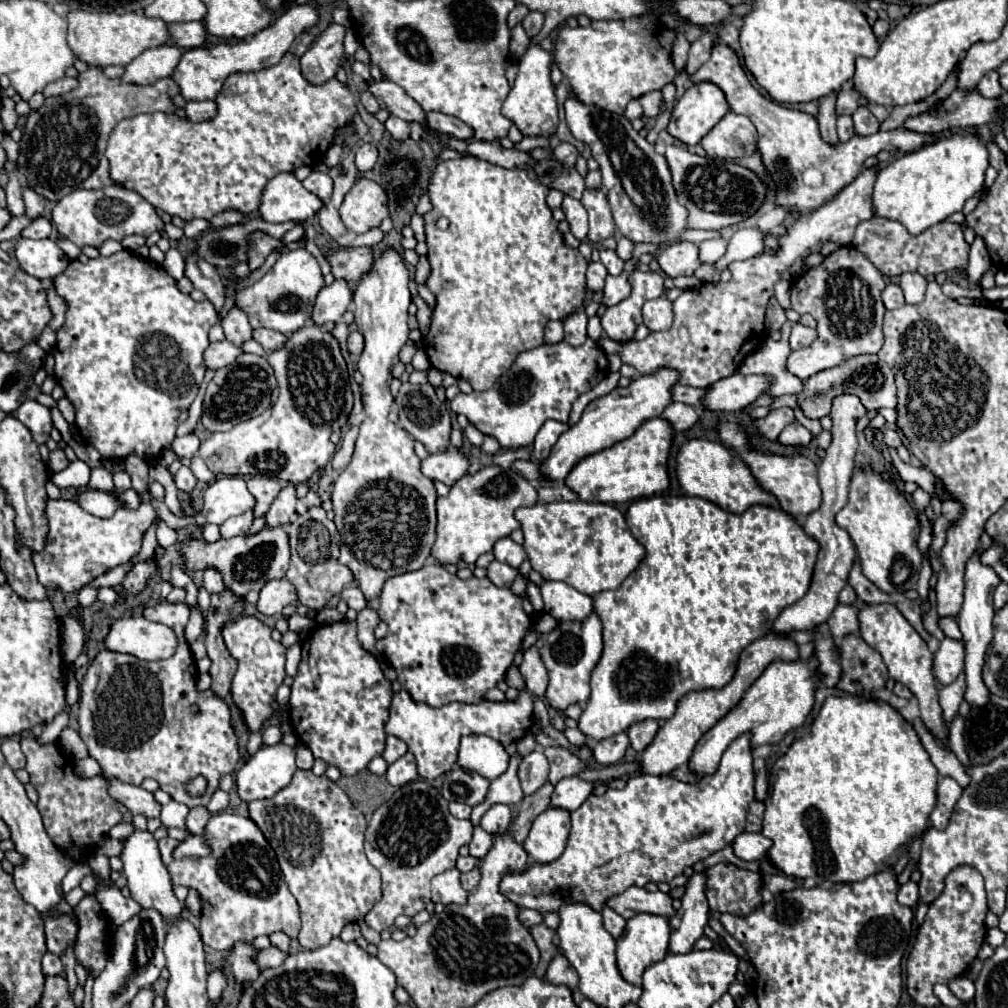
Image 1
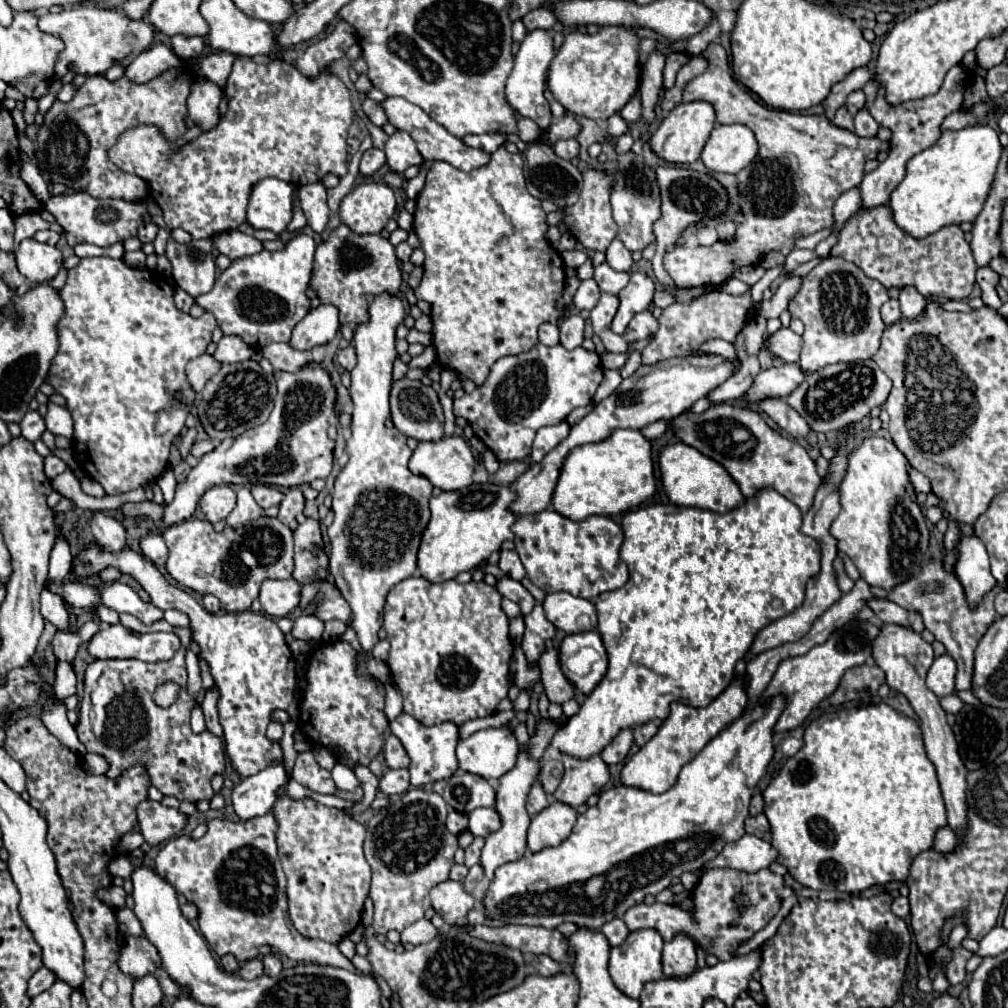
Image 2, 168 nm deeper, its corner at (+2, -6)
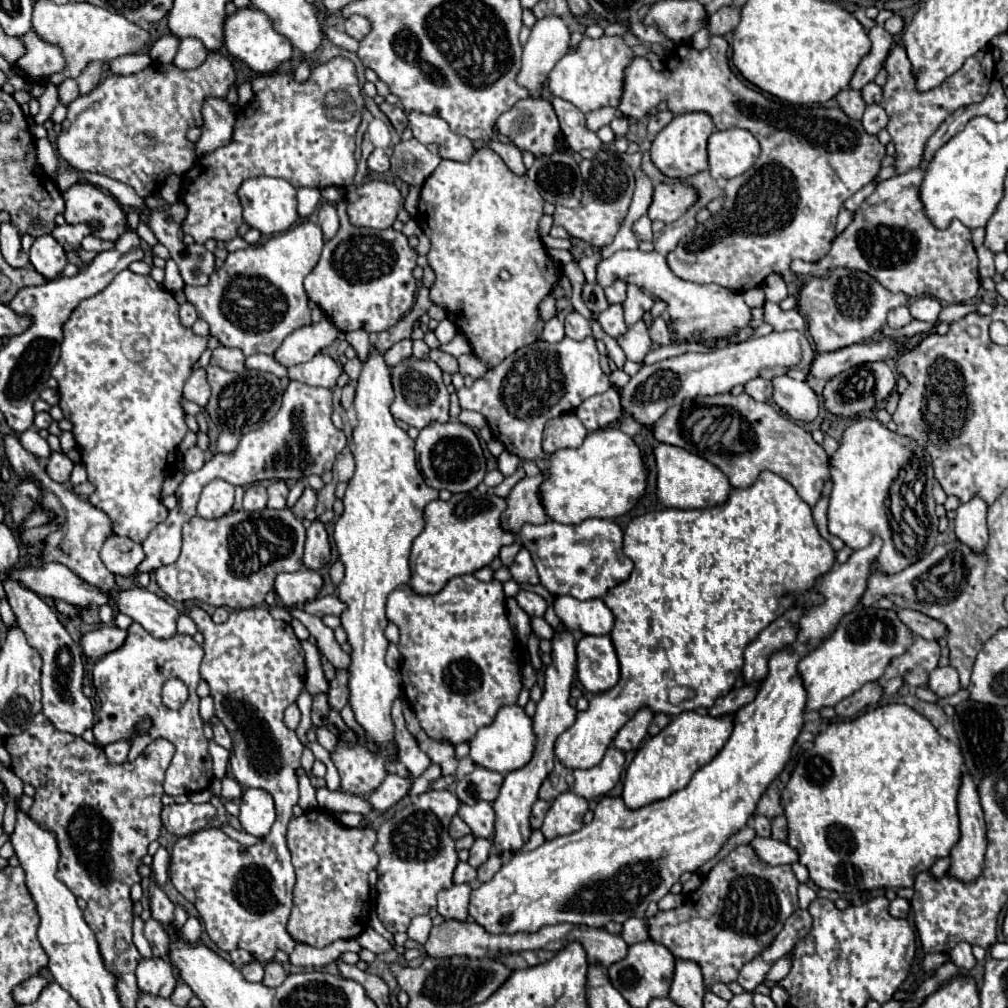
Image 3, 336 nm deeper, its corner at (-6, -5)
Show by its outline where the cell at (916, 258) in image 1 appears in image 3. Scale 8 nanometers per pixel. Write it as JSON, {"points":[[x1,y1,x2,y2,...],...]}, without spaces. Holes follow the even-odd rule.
{"points":[[925,167,911,169,909,173,895,175,881,181,873,195,869,195,855,211,851,225,837,235,831,251,819,263,793,261,793,273,821,277,837,267,865,271,875,277,885,289,893,293,905,293,907,297,931,295,945,303,967,303,977,295,979,271,977,253,971,243,971,229,953,219,947,229,937,229,925,211,921,209,921,197,917,189,925,177]]}

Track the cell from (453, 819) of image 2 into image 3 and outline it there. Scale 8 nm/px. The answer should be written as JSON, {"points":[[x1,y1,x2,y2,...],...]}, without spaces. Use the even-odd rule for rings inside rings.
{"points":[[455,815,453,821,451,821,451,825,449,825,449,835,451,835,453,839,459,839,459,837,469,835,469,833,471,833,471,829,463,823,463,819,461,819,459,815]]}

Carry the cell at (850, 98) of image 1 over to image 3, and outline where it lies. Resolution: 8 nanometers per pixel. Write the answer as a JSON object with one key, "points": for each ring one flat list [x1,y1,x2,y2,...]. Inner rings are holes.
{"points":[[875,83,865,85,865,87,861,89,861,93,863,93,863,99,865,99,867,103,879,103,879,101,883,99,883,89,881,89,879,85,875,85]]}

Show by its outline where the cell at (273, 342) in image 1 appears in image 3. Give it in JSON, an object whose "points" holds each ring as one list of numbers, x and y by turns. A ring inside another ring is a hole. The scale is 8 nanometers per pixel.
{"points":[[317,353,311,361,289,367,289,379,301,381,305,385,333,389,343,369,325,353]]}

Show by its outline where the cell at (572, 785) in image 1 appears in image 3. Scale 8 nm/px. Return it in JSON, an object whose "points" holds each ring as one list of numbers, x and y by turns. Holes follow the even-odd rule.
{"points":[[609,745,603,761,591,769,577,769,575,771,575,785,573,791,585,799,599,799,607,795,619,781,621,771,625,765,625,755]]}

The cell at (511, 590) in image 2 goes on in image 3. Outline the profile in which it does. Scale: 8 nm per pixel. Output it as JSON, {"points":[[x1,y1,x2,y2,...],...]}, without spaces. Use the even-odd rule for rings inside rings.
{"points":[[521,589,515,599,517,599,519,607,521,607,529,617,543,617,545,611,547,611,547,601,545,601,541,595,537,595,537,593,531,593,531,591]]}

